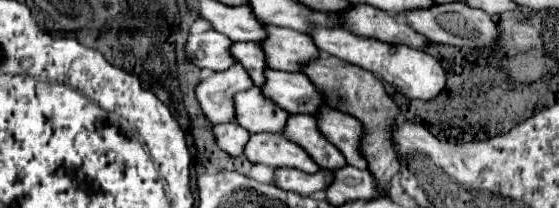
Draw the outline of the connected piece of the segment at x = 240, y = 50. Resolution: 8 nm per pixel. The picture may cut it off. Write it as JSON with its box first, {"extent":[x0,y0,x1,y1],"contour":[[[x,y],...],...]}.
{"extent":[229,42,267,86],"contour":[[[257,42],[231,44],[229,52],[231,52],[233,60],[245,68],[245,72],[251,76],[255,86],[263,84],[263,70],[267,68],[267,64],[263,60],[263,52],[261,52],[261,46]]]}

